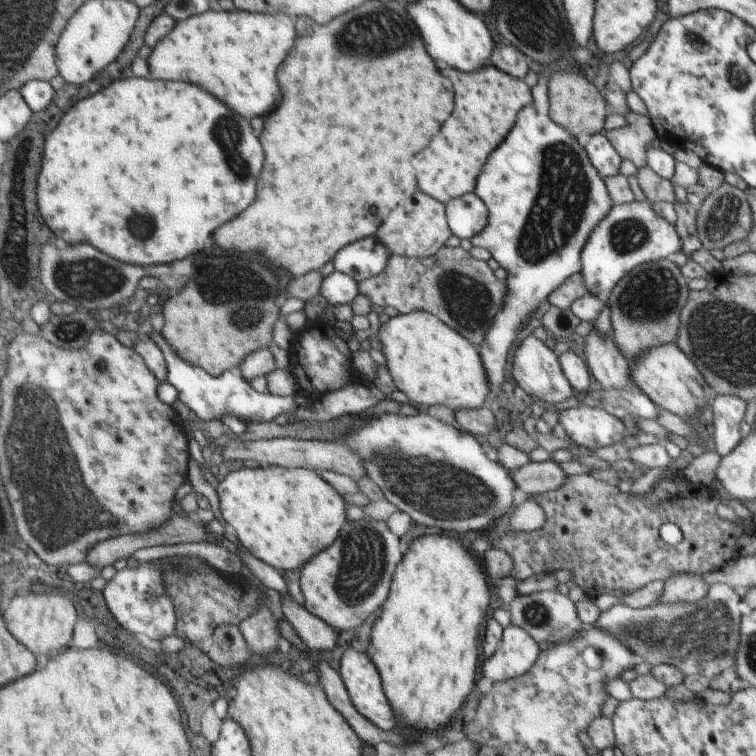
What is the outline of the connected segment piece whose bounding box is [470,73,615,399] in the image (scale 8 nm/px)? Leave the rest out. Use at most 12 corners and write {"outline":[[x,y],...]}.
{"outline":[[549,77],[490,153],[470,242],[508,273],[477,348],[493,399],[540,302],[615,205],[549,117]]}

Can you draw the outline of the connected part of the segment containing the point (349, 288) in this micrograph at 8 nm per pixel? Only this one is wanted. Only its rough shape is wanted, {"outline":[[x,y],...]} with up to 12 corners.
{"outline":[[338,271],[323,278],[320,295],[332,308],[351,304],[358,283]]}

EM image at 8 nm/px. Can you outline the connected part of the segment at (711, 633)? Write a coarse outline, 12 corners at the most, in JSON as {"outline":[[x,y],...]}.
{"outline":[[726,583],[694,603],[614,604],[594,626],[639,662],[710,681],[743,615]]}

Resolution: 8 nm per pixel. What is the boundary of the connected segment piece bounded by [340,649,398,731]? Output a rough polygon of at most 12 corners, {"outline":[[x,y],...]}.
{"outline":[[347,649],[340,678],[354,708],[383,731],[398,729],[380,673]]}

